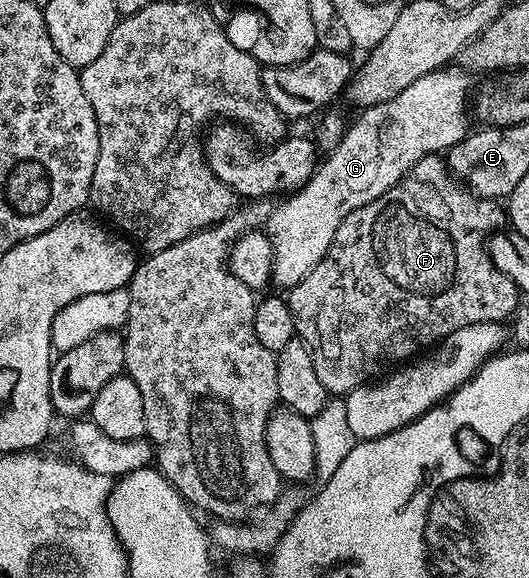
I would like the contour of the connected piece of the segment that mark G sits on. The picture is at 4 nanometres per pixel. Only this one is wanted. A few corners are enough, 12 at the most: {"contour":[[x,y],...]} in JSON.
{"contour":[[470,76],[366,106],[265,232],[289,291],[337,227],[467,136]]}

